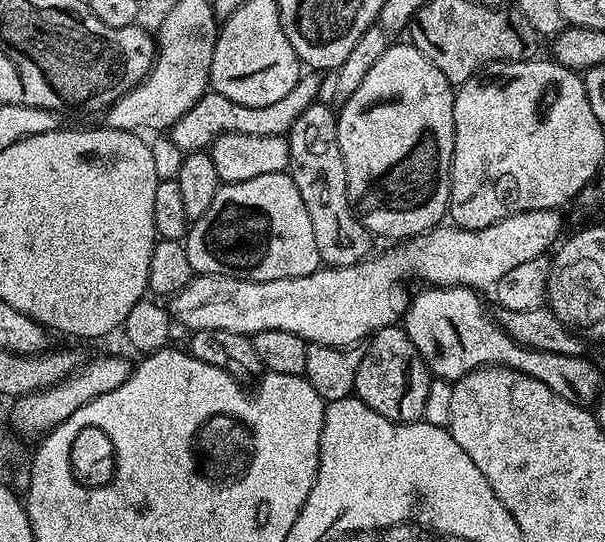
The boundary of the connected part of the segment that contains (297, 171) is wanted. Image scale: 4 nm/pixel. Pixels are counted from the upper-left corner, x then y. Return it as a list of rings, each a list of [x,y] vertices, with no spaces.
[[[325,102],[308,106],[304,114],[293,124],[288,133],[290,145],[289,173],[292,182],[296,182],[296,190],[300,190],[300,198],[304,198],[304,206],[308,206],[308,218],[312,218],[312,235],[316,238],[316,250],[320,254],[322,264],[327,268],[347,268],[360,264],[371,255],[370,240],[372,233],[362,225],[356,215],[355,205],[348,198],[348,182],[344,170],[344,158],[340,154],[338,141],[338,117],[335,109],[329,108]]]

